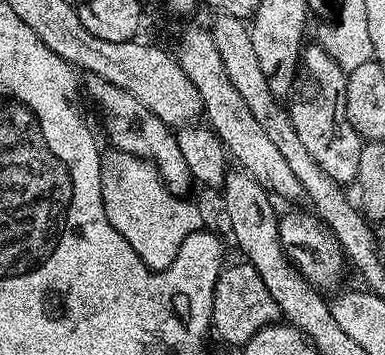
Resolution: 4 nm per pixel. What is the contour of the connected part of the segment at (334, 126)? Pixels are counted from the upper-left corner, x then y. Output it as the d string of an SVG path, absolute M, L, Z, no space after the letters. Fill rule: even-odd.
M318 42L309 43L300 54L300 71L296 73L296 83L290 93L292 105L286 108L310 158L341 186L355 185L358 161L365 145L354 126L350 126L350 118L346 118L347 81L346 73L326 54L323 46Z

